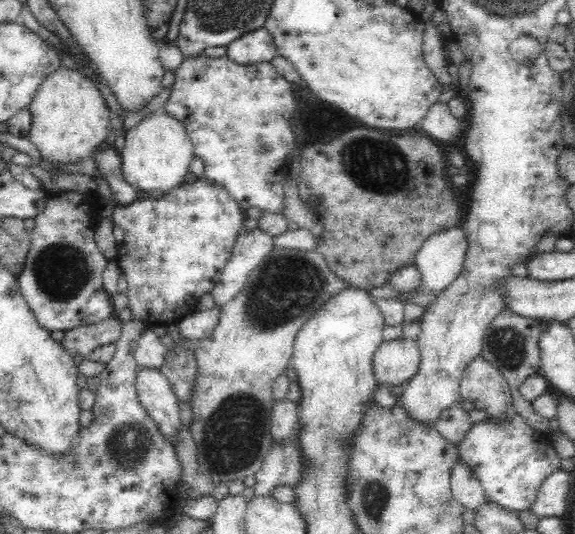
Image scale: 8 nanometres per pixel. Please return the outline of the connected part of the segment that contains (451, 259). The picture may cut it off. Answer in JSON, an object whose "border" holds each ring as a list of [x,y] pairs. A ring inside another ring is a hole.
{"border":[[[462,226],[432,234],[416,254],[414,265],[420,271],[419,288],[442,292],[462,272],[468,250],[468,237]]]}

